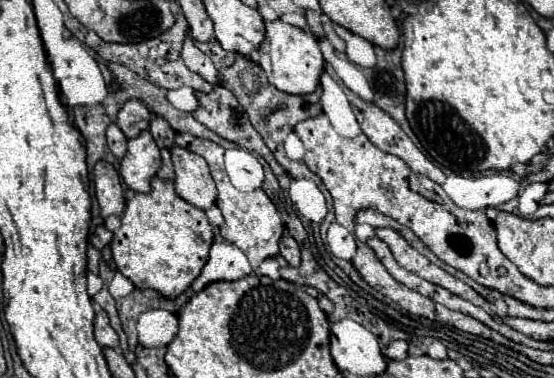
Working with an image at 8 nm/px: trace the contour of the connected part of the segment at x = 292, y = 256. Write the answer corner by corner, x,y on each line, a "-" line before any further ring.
290,235
282,237
282,241
280,241
280,255
288,261
290,267
298,267
300,265
300,247

